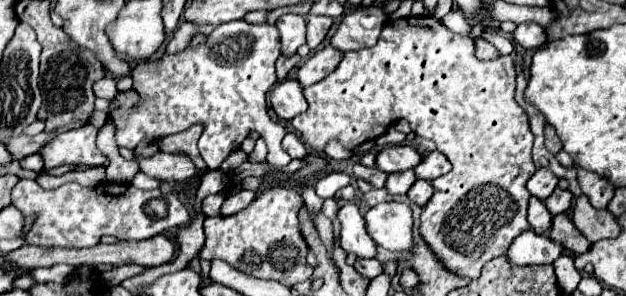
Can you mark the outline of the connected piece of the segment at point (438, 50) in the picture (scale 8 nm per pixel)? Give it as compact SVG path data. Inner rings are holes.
M409 16L387 22L373 48L347 52L327 78L305 88L309 110L295 116L291 126L315 152L323 152L325 144L333 138L353 152L365 140L385 134L385 130L401 118L411 124L417 136L433 140L437 150L453 164L453 170L431 182L435 192L423 206L419 234L443 268L461 278L475 280L489 260L505 256L513 238L529 230L527 202L531 194L525 184L537 168L531 158L533 134L529 130L529 118L515 102L515 86L515 64L511 56L477 60L471 38L453 34L431 16Z

